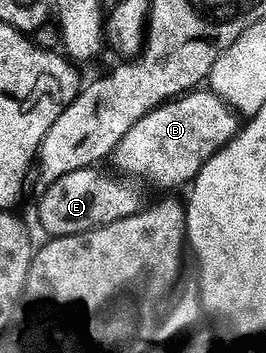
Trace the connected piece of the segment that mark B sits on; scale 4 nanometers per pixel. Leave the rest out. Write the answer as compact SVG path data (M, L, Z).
M193 90L159 104L138 118L138 122L122 134L112 152L110 164L117 173L131 176L145 185L153 184L156 188L188 186L198 170L202 170L207 160L222 150L226 142L233 140L241 127L237 109L221 96L211 90Z

